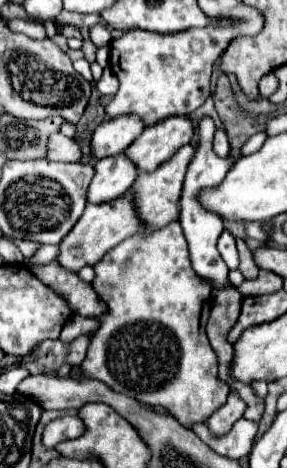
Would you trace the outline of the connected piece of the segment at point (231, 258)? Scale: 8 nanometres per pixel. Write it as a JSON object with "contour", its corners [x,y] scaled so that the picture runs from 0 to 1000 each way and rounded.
{"contour":[[[780,494],[767,502],[767,511],[760,511],[760,536],[767,536],[774,553],[787,558],[794,575],[822,575],[829,571],[836,558],[829,558],[829,536],[822,536],[822,511],[815,511],[808,498]]]}

